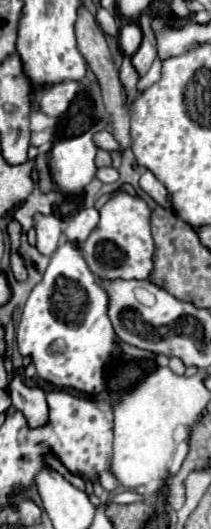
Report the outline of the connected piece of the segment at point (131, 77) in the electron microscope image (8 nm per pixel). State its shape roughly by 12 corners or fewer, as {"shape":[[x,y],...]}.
{"shape":[[129,56],[123,58],[119,70],[121,84],[129,98],[137,98],[135,90],[139,76],[131,66]]}

